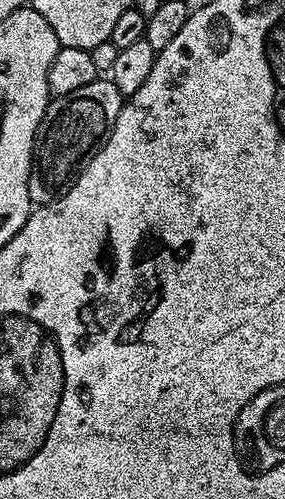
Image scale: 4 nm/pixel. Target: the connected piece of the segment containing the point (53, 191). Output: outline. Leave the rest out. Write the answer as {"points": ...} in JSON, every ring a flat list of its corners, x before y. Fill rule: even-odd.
{"points":[[97,78,90,82,90,86,82,86,65,96,49,99,48,109,38,126,32,147,28,189,33,205,49,204,71,190,82,170,90,166,94,154,98,154,98,150,102,150,107,142,125,103,125,97,120,95,120,91,108,78]]}

